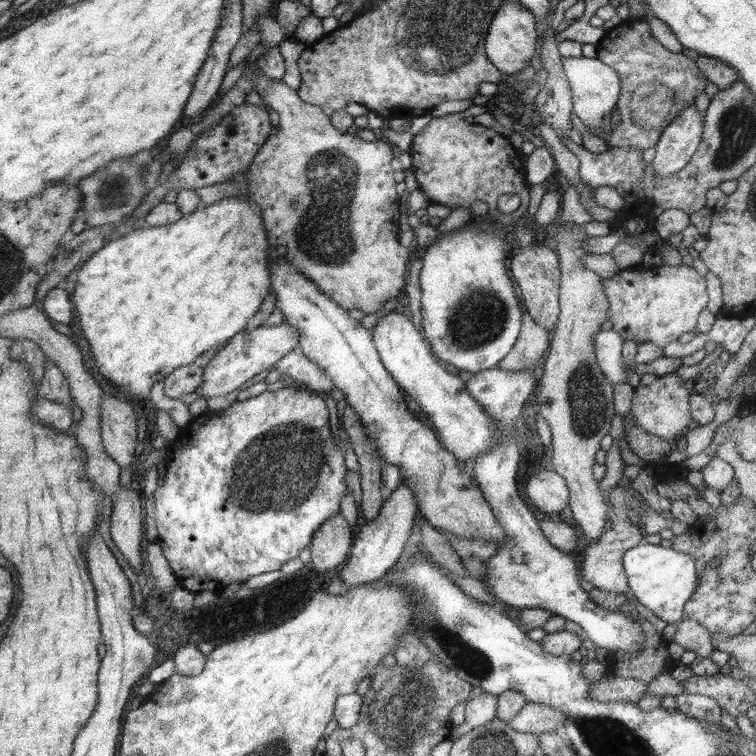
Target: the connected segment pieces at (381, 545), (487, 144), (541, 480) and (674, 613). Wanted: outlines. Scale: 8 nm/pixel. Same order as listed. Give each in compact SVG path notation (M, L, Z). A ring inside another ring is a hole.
M401 481L399 488L384 499L377 518L365 526L362 525L357 531L358 536L351 550L351 558L338 575L347 588L378 581L388 574L404 554L404 547L414 528L416 514L419 514L419 503L416 502L415 491L411 489L411 482Z
M459 113L432 118L413 136L411 151L414 172L420 190L432 203L448 206L450 209L469 209L474 202L482 200L488 204L488 217L507 226L520 222L527 215L530 184L526 179L526 165L518 150L508 138L494 129L468 123ZM502 194L518 194L521 203L512 213L502 213L496 208Z
M542 470L534 474L526 482L525 493L528 500L540 510L542 516L559 514L569 504L569 488L565 478L557 472Z
M644 541L624 553L623 566L626 568L627 582L642 606L667 623L680 622L685 618L685 604L699 584L698 563L691 554Z

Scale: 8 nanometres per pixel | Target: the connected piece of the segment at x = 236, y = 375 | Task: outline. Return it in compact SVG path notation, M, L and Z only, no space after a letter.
M282 322L280 326L258 327L250 332L244 331L235 334L221 349L211 358L208 364L204 380L200 382L199 389L195 392L200 393L202 398L218 398L226 396L242 389L242 385L248 380L254 378L274 364L281 364L285 361L288 353L292 352L294 347L299 344L299 330L292 327L292 324Z

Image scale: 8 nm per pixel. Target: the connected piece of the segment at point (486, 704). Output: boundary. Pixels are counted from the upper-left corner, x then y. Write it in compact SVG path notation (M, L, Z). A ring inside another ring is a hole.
M483 692L469 699L465 707L465 720L462 725L453 727L451 741L460 739L474 728L486 725L496 718L498 718L496 696Z

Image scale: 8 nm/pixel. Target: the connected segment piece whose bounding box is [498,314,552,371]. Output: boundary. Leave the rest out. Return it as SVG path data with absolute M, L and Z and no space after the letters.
M525 314L523 318L523 332L519 334L514 348L502 361L499 368L502 370L525 370L531 366L540 367L550 348L551 333L546 332L542 326Z

